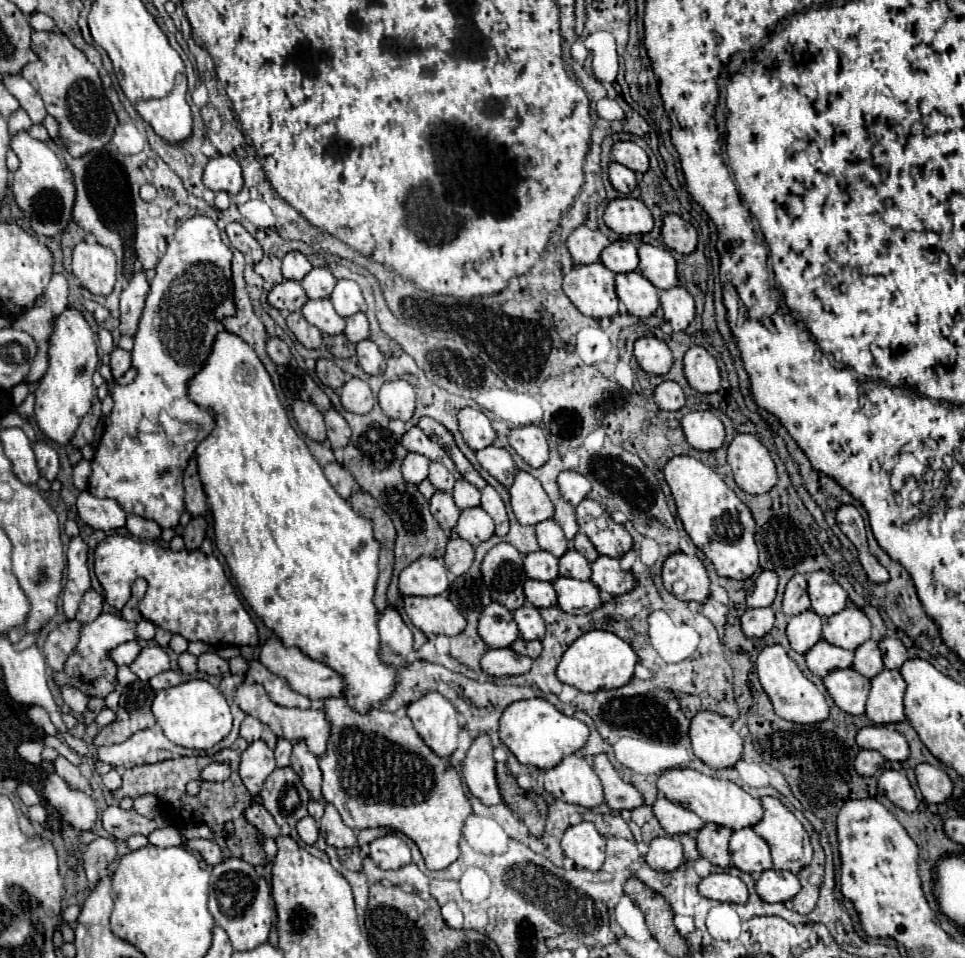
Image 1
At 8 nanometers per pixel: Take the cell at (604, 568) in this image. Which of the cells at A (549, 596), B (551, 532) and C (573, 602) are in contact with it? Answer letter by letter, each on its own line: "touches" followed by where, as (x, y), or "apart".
A: apart
B: apart
C: touches (595, 586)

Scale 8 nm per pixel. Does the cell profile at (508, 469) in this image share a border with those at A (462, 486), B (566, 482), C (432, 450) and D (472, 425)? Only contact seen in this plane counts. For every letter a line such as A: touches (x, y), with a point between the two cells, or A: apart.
A: apart
B: apart
C: apart
D: touches (485, 447)

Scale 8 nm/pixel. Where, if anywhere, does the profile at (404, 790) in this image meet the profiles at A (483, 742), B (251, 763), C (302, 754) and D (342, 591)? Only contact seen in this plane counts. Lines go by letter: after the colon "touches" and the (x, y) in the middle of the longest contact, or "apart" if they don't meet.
A: touches (463, 782)
B: apart
C: touches (322, 778)
D: touches (354, 709)

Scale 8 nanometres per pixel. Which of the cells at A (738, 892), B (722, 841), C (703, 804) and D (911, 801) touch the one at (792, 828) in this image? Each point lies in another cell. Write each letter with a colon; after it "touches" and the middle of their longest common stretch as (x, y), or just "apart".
A: apart
B: apart
C: touches (762, 814)
D: apart

